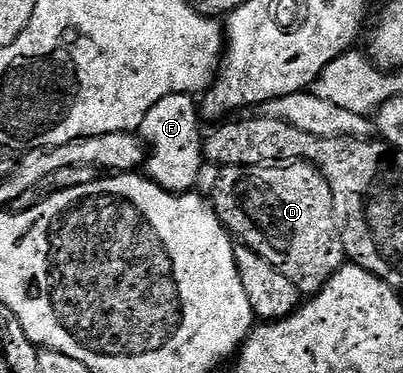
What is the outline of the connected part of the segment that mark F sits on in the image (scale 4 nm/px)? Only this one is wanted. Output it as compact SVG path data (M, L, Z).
M168 94L143 116L139 137L147 147L144 173L164 190L173 194L188 194L201 178L203 167L203 119L199 102L192 94Z

